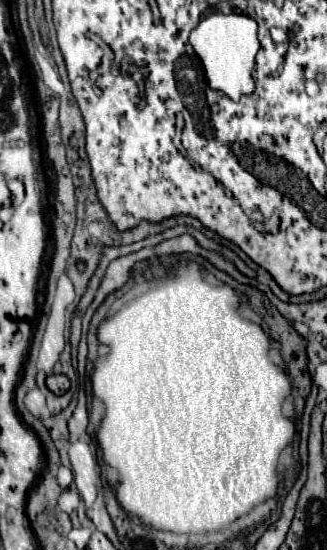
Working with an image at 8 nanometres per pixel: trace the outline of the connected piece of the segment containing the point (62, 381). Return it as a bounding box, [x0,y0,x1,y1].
[47,374,69,394]

